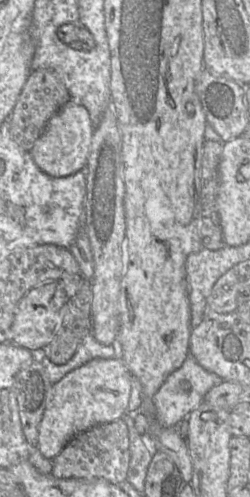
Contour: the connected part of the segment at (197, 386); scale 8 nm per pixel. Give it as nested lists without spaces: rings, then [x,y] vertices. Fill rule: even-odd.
[[[189,353],[183,364],[168,375],[152,397],[157,421],[162,427],[174,427],[204,401],[207,392],[222,382],[223,380],[218,375],[204,369],[195,357]]]

